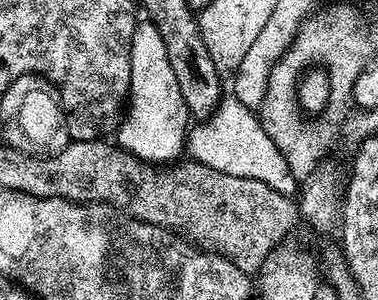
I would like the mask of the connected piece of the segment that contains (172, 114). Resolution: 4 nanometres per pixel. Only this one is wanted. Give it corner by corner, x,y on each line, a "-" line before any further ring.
138,21
131,36
131,84
127,109
115,131
116,145
145,164
172,163
182,157
190,129
191,115
183,100
183,92
179,92
179,80
175,80
171,60
167,60
163,36
159,36
159,28
155,28
153,22

